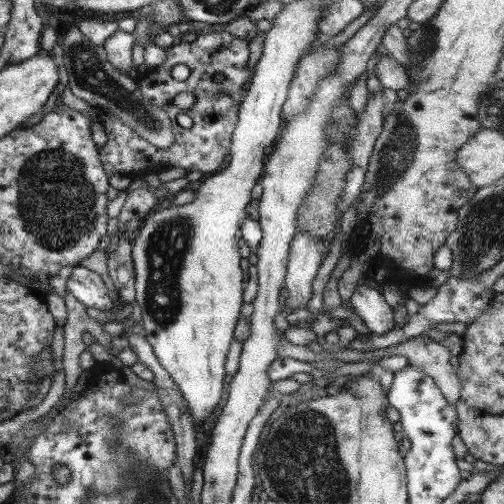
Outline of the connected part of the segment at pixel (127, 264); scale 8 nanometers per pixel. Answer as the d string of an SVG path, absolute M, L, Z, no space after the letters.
M128 239L119 241L119 245L107 258L108 271L117 292L120 292L119 298L124 303L134 303L136 292L134 292L134 266L133 266L133 245Z

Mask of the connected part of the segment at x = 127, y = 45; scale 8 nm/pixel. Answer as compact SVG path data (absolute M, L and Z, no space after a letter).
M120 29L114 31L106 38L102 46L107 52L108 61L112 66L126 75L136 76L136 70L132 68L133 46L136 42L136 35Z

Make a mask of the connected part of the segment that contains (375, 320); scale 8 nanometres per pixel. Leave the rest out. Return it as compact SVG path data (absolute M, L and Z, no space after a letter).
M360 280L349 302L354 312L366 323L370 335L384 335L394 330L392 308L378 290L366 286Z

